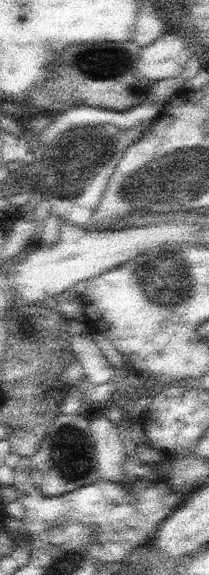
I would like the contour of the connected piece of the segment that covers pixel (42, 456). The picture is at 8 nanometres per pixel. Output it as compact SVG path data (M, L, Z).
M88 411L79 414L60 413L48 427L38 452L32 455L31 478L46 496L57 497L96 483L101 478L89 419Z

